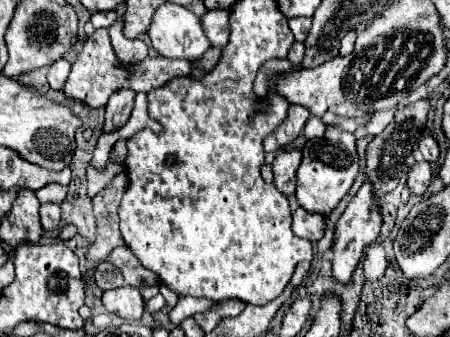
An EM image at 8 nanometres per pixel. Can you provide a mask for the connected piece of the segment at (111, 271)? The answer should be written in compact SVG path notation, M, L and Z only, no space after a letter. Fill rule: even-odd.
M102 262L96 270L96 282L102 290L112 290L124 286L124 276L112 262Z

